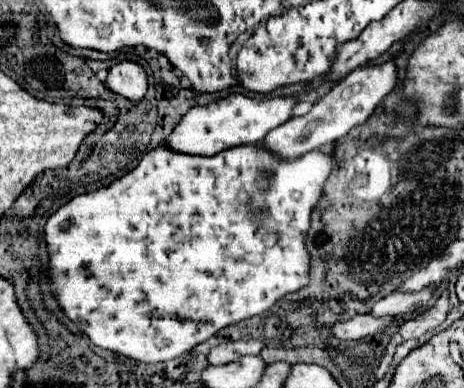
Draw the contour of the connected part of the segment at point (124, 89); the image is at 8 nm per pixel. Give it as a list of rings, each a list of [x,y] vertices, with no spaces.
[[[122,60],[110,68],[108,78],[106,78],[106,86],[112,92],[122,94],[122,96],[130,98],[132,102],[138,102],[146,94],[148,80],[146,80],[144,68],[138,62]]]

